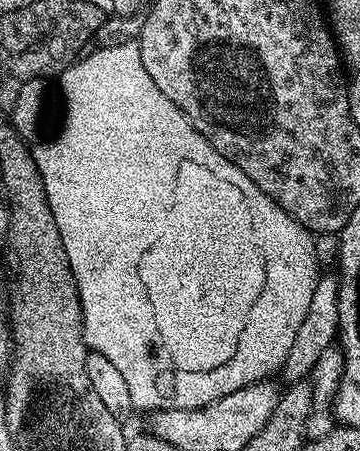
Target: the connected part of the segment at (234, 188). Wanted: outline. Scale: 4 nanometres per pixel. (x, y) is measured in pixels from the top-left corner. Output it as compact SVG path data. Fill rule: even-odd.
M138 43L99 46L96 49L96 52L88 51L70 64L58 77L61 96L63 92L63 125L52 140L44 139L38 145L40 148L34 149L37 170L45 184L45 198L49 202L49 210L53 210L55 215L57 230L65 246L65 258L69 258L71 274L79 292L83 334L88 349L113 362L113 366L117 366L118 372L125 377L136 409L144 408L147 414L154 414L174 408L200 408L208 400L221 398L224 392L241 390L258 380L268 379L274 368L275 371L282 369L293 346L293 338L305 314L309 314L309 301L313 299L313 290L317 290L321 275L312 246L313 236L302 225L296 224L286 210L273 206L272 201L256 189L255 183L239 167L213 150L210 142L195 129L180 108L169 104L156 88L152 88L145 62L141 62Z

